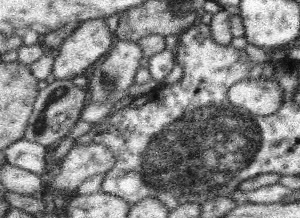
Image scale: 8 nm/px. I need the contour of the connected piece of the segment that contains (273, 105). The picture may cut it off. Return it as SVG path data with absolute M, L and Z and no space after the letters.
M241 79L227 88L225 97L229 104L263 117L279 109L281 95L281 88L275 81Z

